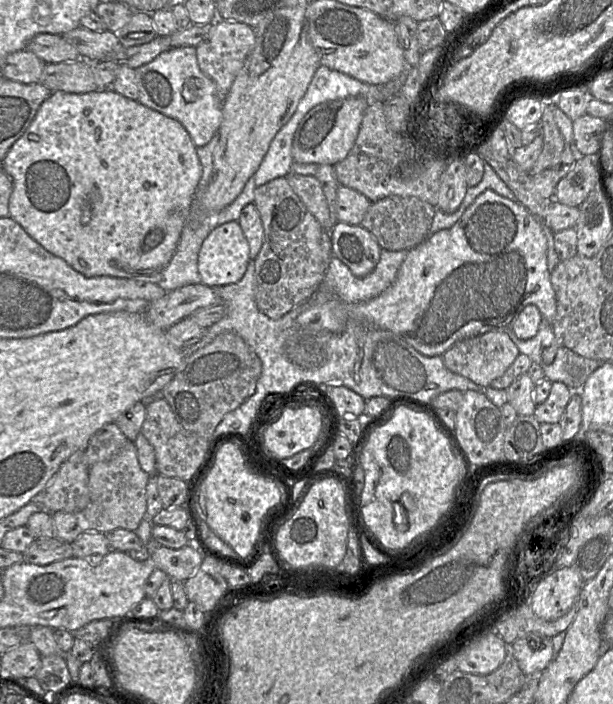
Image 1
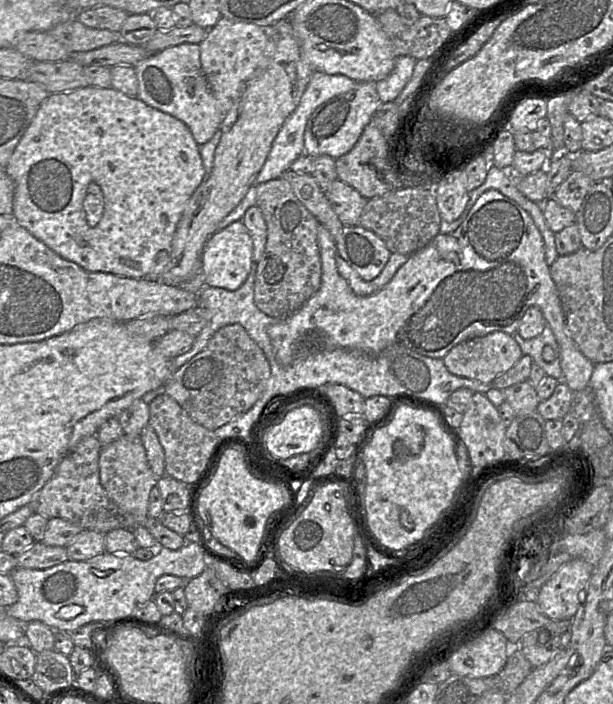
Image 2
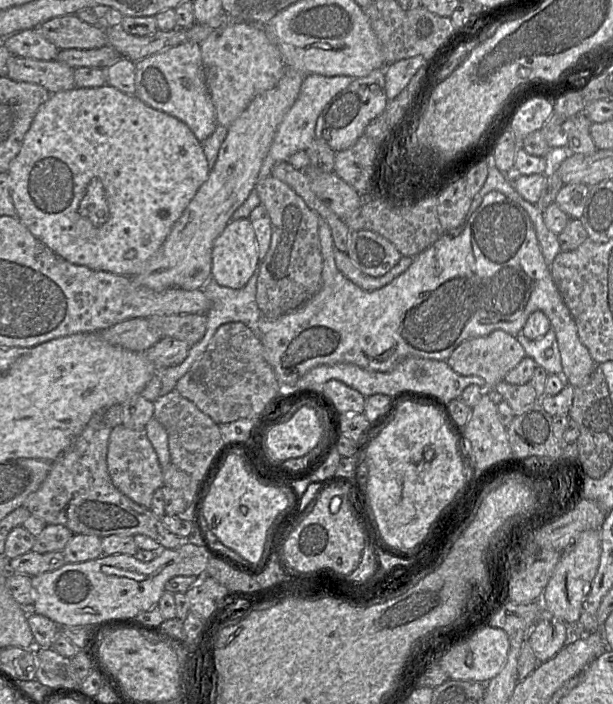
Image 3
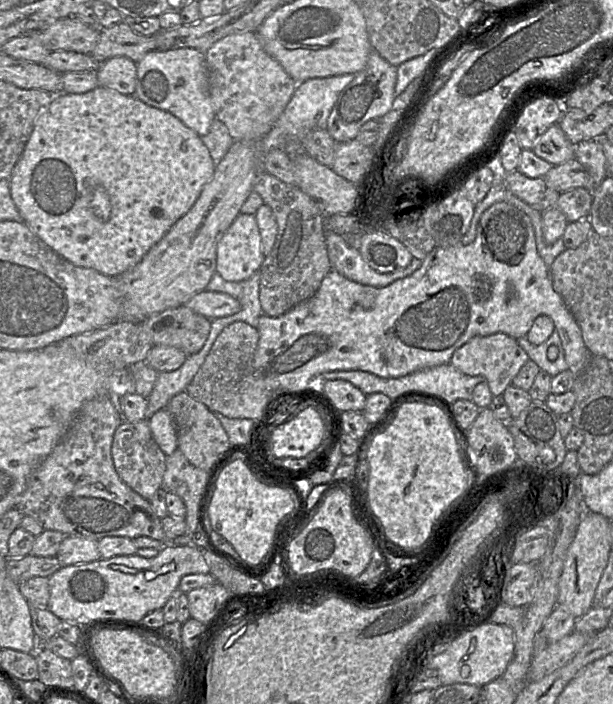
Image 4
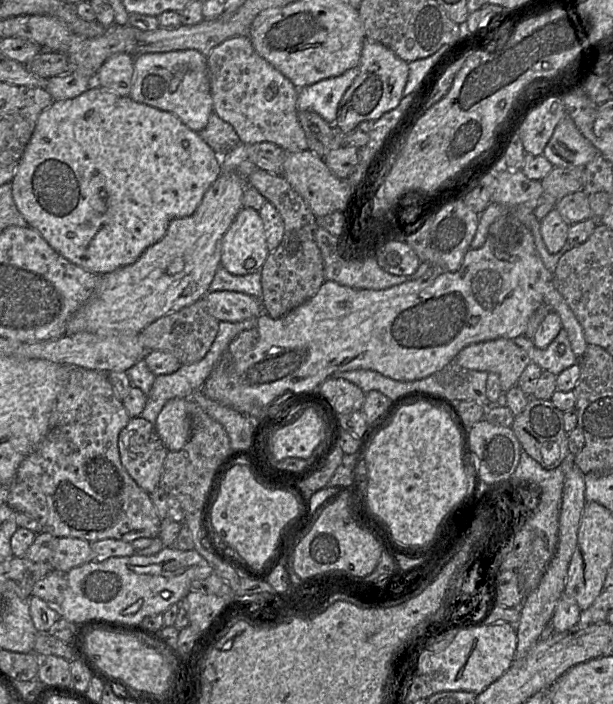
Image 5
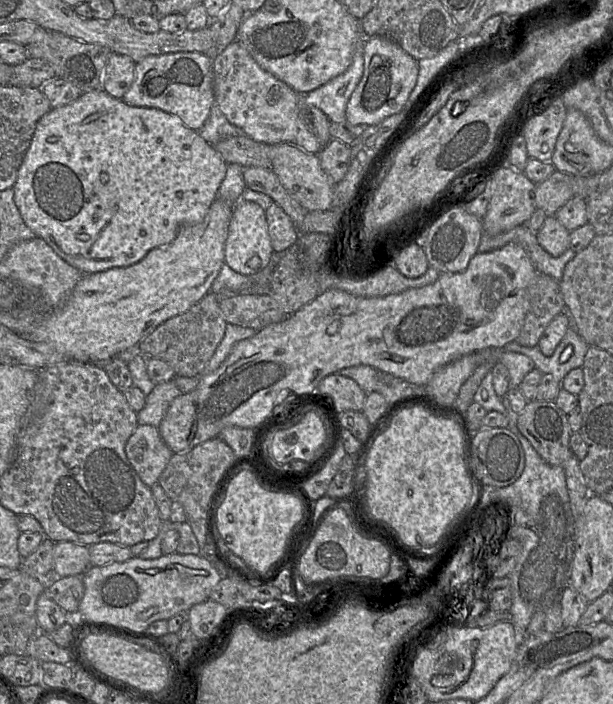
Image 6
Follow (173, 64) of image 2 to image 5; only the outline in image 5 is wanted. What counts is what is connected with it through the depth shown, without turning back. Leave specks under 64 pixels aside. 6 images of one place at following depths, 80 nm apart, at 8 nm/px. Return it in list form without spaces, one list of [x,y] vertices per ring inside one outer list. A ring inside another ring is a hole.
[[[194,49],[136,55],[134,81],[128,96],[135,102],[171,112],[192,131],[200,132],[213,112],[207,57]]]

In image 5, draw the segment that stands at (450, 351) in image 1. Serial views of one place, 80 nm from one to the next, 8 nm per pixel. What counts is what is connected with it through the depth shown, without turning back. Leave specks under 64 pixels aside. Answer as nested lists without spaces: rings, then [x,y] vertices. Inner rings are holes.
[[[498,338],[464,347],[455,356],[453,364],[466,370],[496,373],[499,376],[502,392],[506,392],[516,385],[519,376],[530,362],[529,355],[512,339]]]

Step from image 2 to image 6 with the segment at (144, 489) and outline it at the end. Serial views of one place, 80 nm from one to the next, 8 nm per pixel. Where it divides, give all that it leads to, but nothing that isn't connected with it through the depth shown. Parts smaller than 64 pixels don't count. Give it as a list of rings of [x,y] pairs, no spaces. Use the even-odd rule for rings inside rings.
[[[138,424],[125,445],[125,454],[141,480],[152,487],[174,453],[161,438],[158,427]]]

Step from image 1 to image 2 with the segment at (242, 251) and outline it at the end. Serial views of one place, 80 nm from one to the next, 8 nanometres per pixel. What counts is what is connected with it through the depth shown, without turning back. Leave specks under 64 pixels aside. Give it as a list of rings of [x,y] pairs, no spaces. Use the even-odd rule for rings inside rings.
[[[235,221],[216,231],[206,242],[202,253],[205,286],[237,290],[247,279],[253,262],[253,243],[242,221]]]

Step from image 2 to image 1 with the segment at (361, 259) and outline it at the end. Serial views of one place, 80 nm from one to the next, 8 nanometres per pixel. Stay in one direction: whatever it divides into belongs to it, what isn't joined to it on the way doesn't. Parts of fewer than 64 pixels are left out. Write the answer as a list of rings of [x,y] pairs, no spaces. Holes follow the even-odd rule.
[[[338,221],[330,233],[332,256],[341,260],[356,277],[364,277],[377,265],[382,248],[361,225]]]

